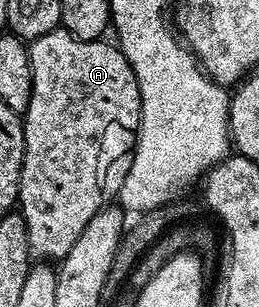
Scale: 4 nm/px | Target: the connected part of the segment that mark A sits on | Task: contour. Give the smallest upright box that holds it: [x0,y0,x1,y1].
[18,26,142,262]

